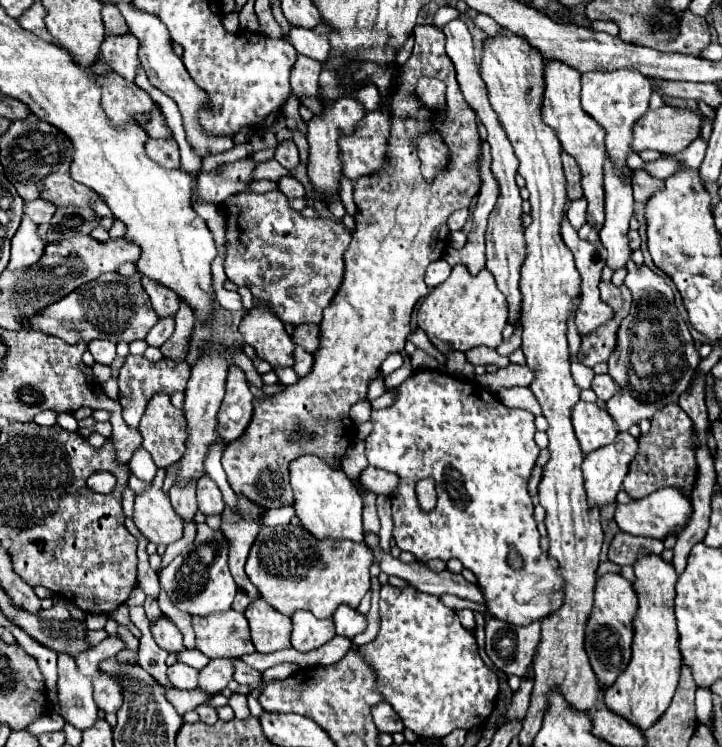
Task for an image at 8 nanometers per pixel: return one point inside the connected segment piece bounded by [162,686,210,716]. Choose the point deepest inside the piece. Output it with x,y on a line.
183,700

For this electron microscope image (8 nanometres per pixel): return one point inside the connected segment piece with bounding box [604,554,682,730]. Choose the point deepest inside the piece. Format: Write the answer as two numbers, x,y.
641,694

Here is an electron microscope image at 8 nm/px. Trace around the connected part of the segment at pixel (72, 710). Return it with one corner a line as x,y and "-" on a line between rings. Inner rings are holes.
58,654
58,696
62,716
80,730
90,728
98,718
98,708
92,698
92,680
78,676
74,656

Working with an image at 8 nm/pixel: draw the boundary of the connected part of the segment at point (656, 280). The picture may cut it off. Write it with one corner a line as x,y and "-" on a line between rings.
630,260
626,270
628,270
628,276
626,276
624,284
632,292
634,302
632,302
630,314
620,324
616,352
608,360
608,374
612,378
616,378
618,384
624,388
624,394
614,396
614,400
606,402
606,410
614,418
614,422
618,424
618,430
628,430
632,424
640,422
642,418
652,418
666,404
678,402
682,392
686,392
686,388
690,386
690,380
692,380
696,366
700,362
698,352
694,348
694,340
692,340
690,330
688,330
688,324
684,320
678,320
678,310
674,304
674,292
668,286
668,282
660,274
650,270
646,264
638,266

